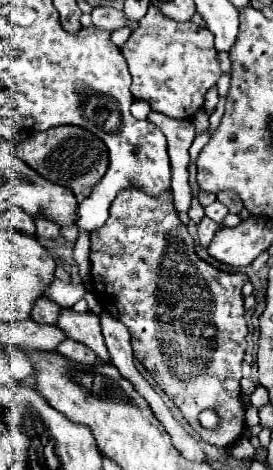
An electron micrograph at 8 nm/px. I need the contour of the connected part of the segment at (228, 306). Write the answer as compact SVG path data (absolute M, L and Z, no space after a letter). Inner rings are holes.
M140 189L118 193L118 197L110 205L108 221L90 235L90 241L90 275L94 281L96 297L106 313L118 317L130 329L134 357L152 373L160 389L178 405L182 415L204 441L216 447L230 447L236 439L240 439L244 431L244 407L240 403L240 367L248 335L242 297L246 275L240 271L218 271L196 255L194 239L190 237L186 225L178 219L170 193L162 197L150 197ZM204 409L218 411L220 427L216 431L204 429L200 425L198 413Z

